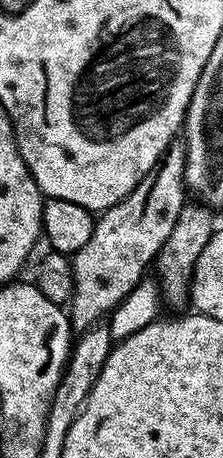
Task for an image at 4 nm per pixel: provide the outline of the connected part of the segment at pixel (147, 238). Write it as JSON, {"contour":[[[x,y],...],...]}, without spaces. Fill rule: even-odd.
{"contour":[[[183,139],[169,144],[160,160],[134,186],[126,198],[114,206],[105,208],[95,217],[96,225],[90,242],[71,257],[76,292],[70,301],[70,324],[73,329],[83,330],[91,324],[101,323],[120,303],[132,293],[134,286],[145,279],[148,267],[153,267],[159,257],[178,214],[186,203],[186,150]]]}

